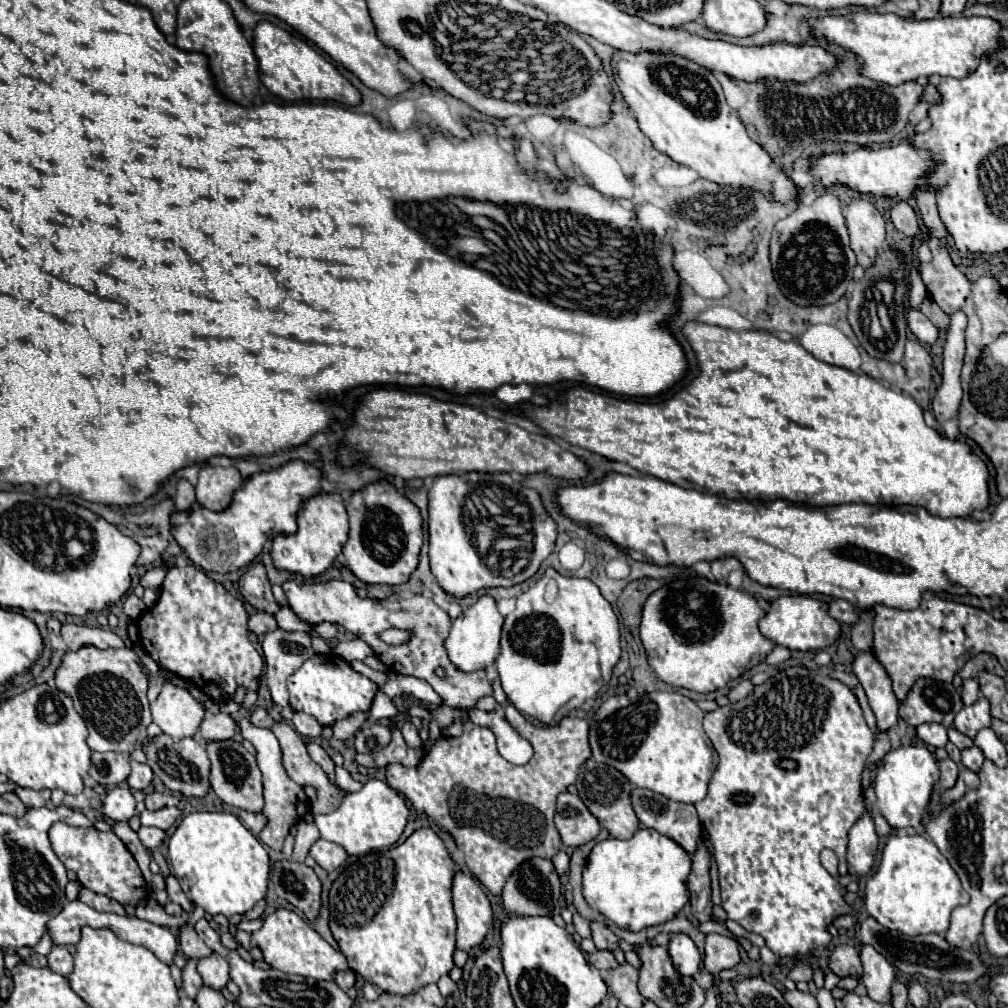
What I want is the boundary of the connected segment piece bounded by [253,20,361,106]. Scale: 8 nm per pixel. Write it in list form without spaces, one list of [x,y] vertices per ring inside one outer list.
[[[259,20],[253,30],[253,52],[259,62],[259,80],[263,86],[283,100],[333,100],[345,106],[355,106],[361,100],[359,90],[341,72],[323,58],[305,40],[291,36],[287,30]]]

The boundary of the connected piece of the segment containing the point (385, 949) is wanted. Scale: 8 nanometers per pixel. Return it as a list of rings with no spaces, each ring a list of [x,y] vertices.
[[[431,828],[415,830],[403,844],[387,848],[395,864],[391,896],[367,916],[347,904],[347,880],[335,880],[329,890],[331,932],[345,954],[349,968],[389,994],[411,994],[427,984],[435,984],[453,968],[455,914],[451,904],[451,884],[455,864],[443,840]]]

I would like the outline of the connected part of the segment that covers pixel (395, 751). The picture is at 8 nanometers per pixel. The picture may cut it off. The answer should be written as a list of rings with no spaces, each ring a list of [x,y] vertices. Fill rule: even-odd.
[[[393,730],[393,740],[389,746],[385,746],[379,754],[361,756],[357,754],[357,762],[365,768],[385,768],[389,764],[403,764],[403,766],[415,766],[421,758],[421,750],[413,750],[405,744],[399,730]]]

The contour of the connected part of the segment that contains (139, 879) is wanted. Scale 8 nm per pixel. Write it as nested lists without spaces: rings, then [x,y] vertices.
[[[55,822],[49,828],[49,842],[57,858],[65,864],[65,868],[77,874],[77,880],[83,884],[83,888],[89,888],[97,894],[105,894],[121,902],[123,906],[137,906],[147,896],[147,884],[135,858],[113,832],[107,834],[99,832],[97,828],[75,828],[65,822]]]

